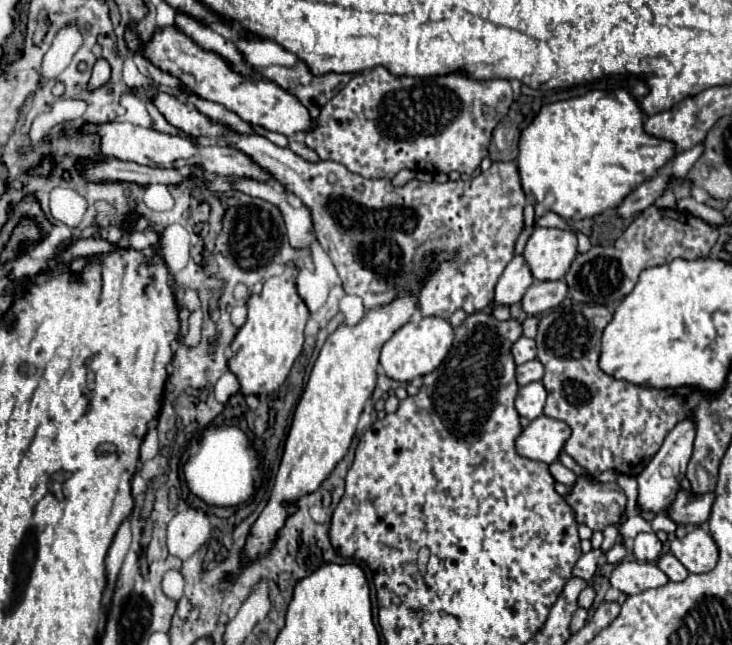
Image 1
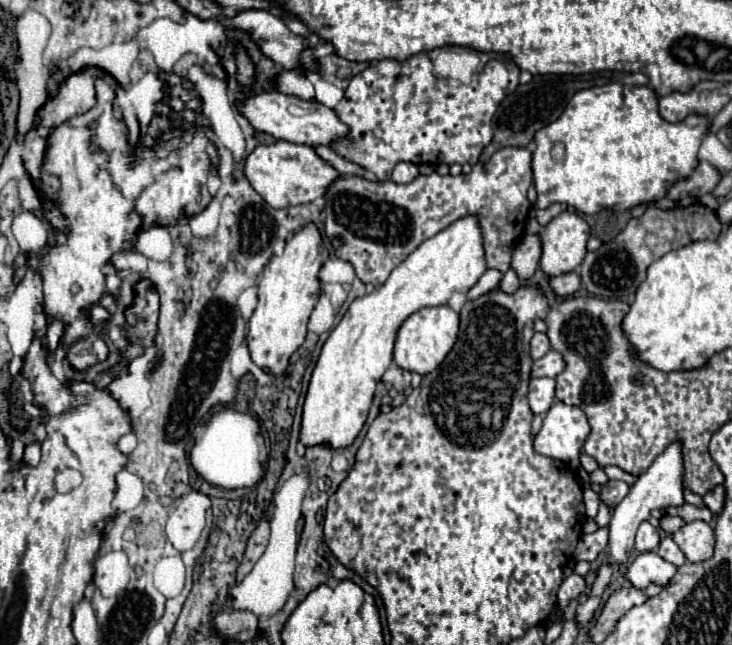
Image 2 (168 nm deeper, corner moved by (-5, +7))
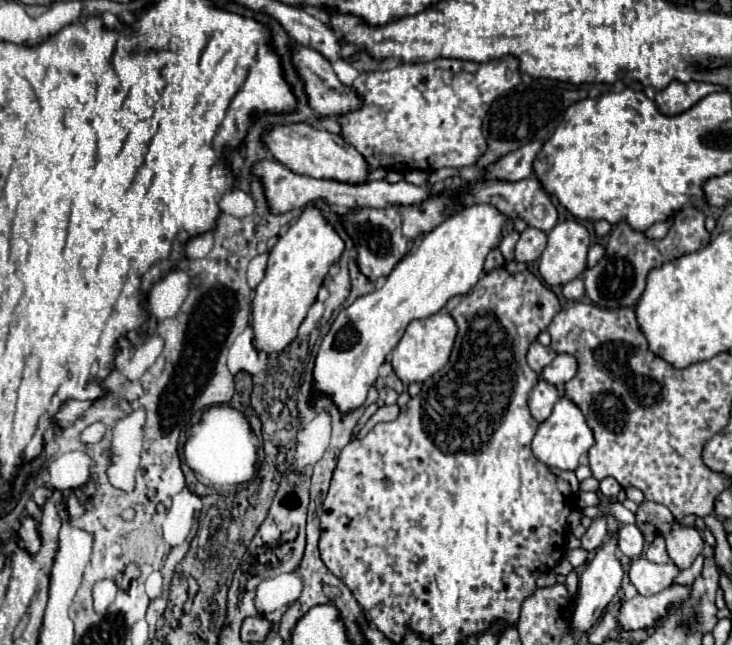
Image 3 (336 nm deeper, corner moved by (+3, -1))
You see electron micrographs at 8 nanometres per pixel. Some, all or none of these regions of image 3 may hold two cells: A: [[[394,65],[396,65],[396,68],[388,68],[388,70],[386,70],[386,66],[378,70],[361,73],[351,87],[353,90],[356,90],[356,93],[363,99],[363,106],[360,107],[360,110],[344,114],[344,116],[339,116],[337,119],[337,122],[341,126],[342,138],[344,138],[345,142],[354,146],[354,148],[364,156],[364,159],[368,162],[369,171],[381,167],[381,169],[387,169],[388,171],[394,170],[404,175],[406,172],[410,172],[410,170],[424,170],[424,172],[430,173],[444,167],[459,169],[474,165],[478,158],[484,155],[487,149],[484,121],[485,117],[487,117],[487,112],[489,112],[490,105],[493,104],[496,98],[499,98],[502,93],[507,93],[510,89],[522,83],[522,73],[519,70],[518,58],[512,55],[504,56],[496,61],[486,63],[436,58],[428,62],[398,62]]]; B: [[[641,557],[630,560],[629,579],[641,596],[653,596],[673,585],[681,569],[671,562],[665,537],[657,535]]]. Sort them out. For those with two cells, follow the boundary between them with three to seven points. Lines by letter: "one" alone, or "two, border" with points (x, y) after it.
A: one
B: two, border (643, 555), (656, 563), (670, 561)

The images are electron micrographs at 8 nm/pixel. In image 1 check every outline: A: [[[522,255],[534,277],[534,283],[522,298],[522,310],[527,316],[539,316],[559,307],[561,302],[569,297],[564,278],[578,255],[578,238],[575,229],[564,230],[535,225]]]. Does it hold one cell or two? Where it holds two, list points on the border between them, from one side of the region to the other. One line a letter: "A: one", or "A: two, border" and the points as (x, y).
A: two, border (534, 280), (549, 280), (563, 280)

